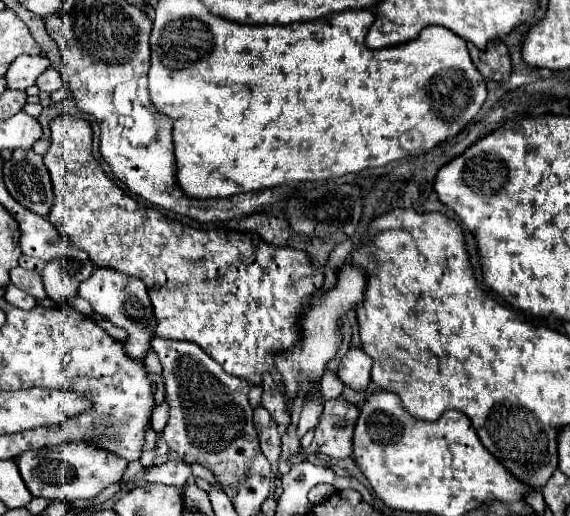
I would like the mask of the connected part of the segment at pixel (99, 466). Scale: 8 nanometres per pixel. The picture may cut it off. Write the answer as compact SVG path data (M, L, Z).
M65 443L57 447L47 447L41 451L25 451L25 455L17 461L23 481L33 497L47 497L47 499L93 499L111 483L121 481L127 461L119 455L113 455L101 447L93 447L89 443Z

